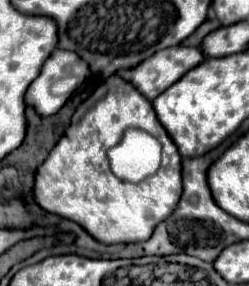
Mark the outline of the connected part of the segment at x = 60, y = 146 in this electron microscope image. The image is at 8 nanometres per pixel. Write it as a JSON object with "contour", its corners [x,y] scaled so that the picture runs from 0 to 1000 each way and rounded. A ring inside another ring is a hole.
{"contour":[[[446,262],[301,388],[293,416],[301,423],[285,423],[197,549],[149,591],[149,710],[197,745],[317,780],[406,850],[542,850],[598,836],[614,801],[703,738],[735,668],[727,542],[663,444],[639,430],[614,367],[518,283]],[[518,444],[582,451],[655,500],[655,584],[550,647],[470,626],[446,605],[430,556],[430,521],[470,507],[494,458]]]}

